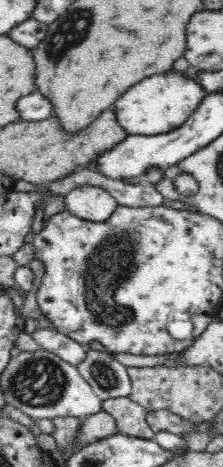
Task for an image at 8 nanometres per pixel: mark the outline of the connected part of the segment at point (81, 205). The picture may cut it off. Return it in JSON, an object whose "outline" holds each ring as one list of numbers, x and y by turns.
{"outline":[[90,185,76,187,65,196,66,210,90,222,106,222,118,205,117,200,108,191]]}

